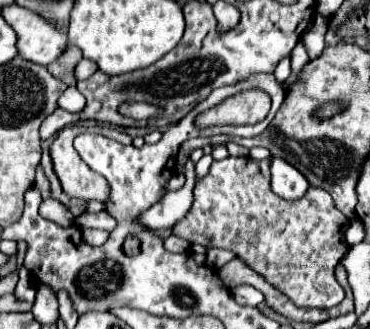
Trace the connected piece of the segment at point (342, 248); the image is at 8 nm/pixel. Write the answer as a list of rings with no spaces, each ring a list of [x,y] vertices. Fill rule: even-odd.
[[[226,157],[214,161],[210,173],[194,187],[194,203],[188,215],[174,225],[174,235],[208,247],[230,249],[238,259],[248,263],[252,271],[262,275],[270,285],[286,293],[298,307],[328,309],[344,299],[344,289],[334,279],[334,265],[348,251],[344,233],[348,219],[332,201],[332,195],[320,187],[310,187],[304,197],[288,203],[270,187],[270,161],[254,161],[250,157]]]

